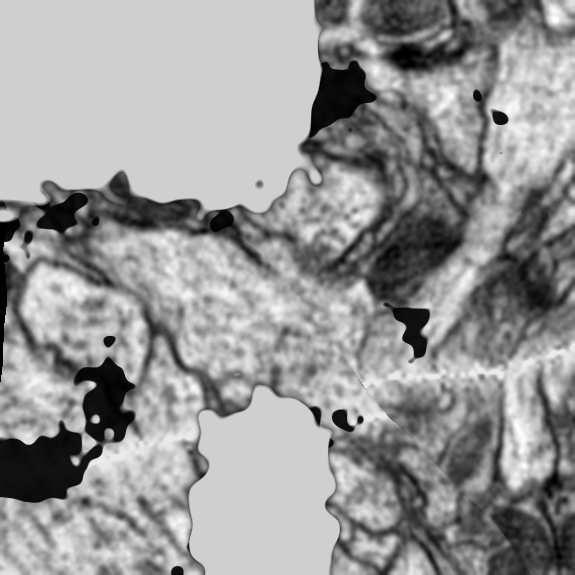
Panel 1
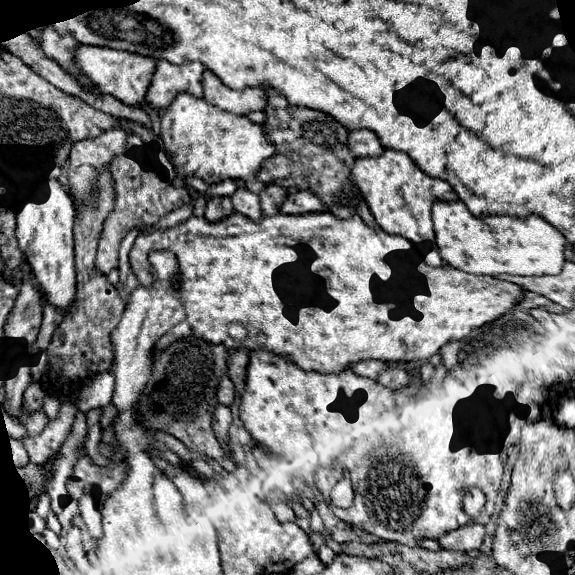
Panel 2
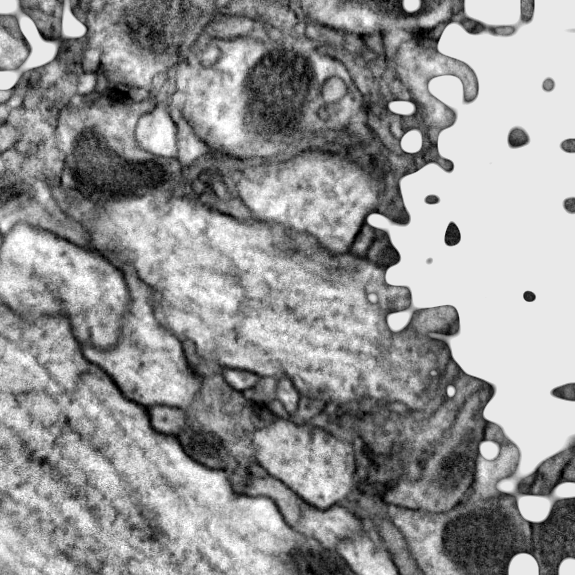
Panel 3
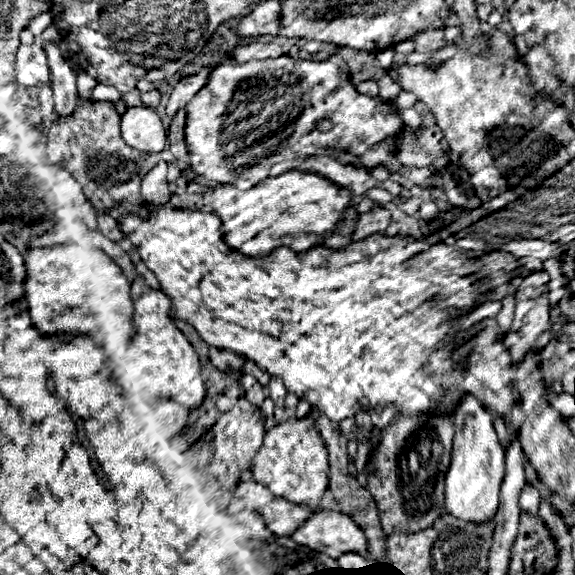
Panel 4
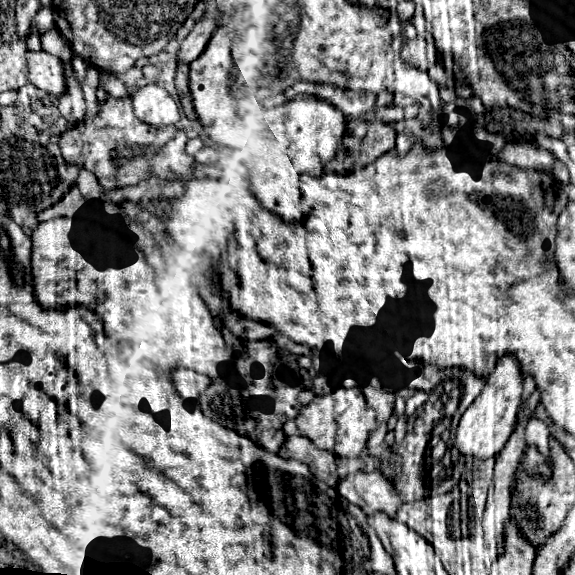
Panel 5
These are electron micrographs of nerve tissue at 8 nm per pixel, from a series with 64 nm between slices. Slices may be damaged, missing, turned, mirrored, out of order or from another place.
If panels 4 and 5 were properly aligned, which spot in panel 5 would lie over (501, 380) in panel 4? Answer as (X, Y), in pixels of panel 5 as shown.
(545, 335)

